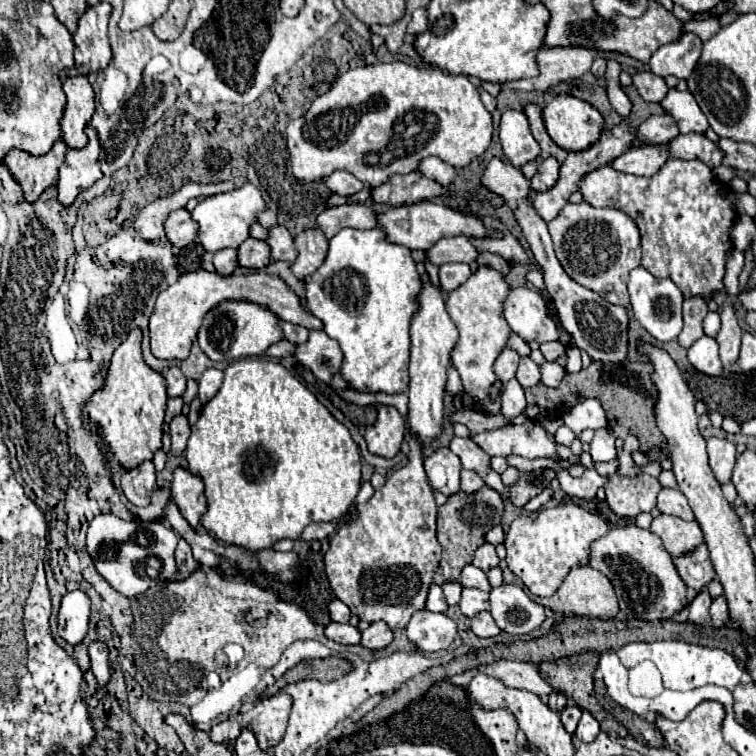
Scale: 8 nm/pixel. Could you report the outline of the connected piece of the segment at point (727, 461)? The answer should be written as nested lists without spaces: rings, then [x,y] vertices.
[[[707,438],[709,466],[715,478],[725,484],[731,480],[731,470],[735,466],[735,444],[725,438]]]

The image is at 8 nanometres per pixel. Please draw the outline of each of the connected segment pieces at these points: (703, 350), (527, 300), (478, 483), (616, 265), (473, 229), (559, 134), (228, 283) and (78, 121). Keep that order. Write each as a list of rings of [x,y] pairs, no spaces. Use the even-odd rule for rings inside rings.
[[[703,336],[699,338],[687,352],[689,364],[699,370],[701,374],[707,376],[721,376],[723,374],[723,364],[719,360],[719,346],[715,338]]]
[[[513,288],[503,304],[503,314],[509,328],[525,342],[557,340],[559,332],[547,312],[547,304],[537,290]]]
[[[461,470],[461,490],[465,490],[467,494],[473,494],[483,486],[485,486],[485,480],[475,470]]]
[[[567,202],[547,226],[563,270],[577,284],[597,292],[607,302],[627,308],[627,276],[633,268],[641,266],[641,234],[631,216],[617,208],[593,208],[587,202]]]
[[[431,200],[411,204],[411,206],[397,206],[387,212],[381,212],[379,214],[379,230],[385,232],[387,242],[401,244],[407,248],[419,248],[419,250],[431,248],[443,236],[459,236],[459,234],[463,234],[463,236],[487,236],[487,234],[499,236],[499,232],[485,230],[485,226],[479,218],[463,216],[461,212],[457,212],[453,208],[443,206],[443,204],[435,204]]]
[[[569,94],[553,98],[543,110],[543,120],[551,140],[569,152],[589,148],[603,130],[601,114],[591,104]]]
[[[199,268],[197,272],[187,272],[179,276],[179,280],[173,286],[169,286],[157,296],[155,310],[149,320],[153,356],[161,360],[185,360],[193,346],[195,334],[203,322],[203,316],[211,308],[215,308],[215,304],[221,304],[223,300],[251,300],[253,304],[265,306],[271,312],[275,312],[279,320],[305,326],[307,330],[321,328],[321,322],[315,316],[311,316],[305,308],[301,308],[297,294],[293,294],[287,288],[287,284],[277,276],[269,276],[261,272],[249,272],[249,274],[239,274],[239,276],[233,276],[233,274],[219,276],[219,274],[211,274]]]
[[[71,76],[63,82],[63,92],[67,104],[63,110],[63,120],[59,120],[61,140],[69,148],[83,148],[87,144],[85,126],[95,112],[95,92],[85,76]]]

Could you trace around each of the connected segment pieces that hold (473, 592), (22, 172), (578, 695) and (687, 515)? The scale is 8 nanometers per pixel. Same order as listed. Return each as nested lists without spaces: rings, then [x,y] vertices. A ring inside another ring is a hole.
[[[463,588],[459,606],[467,618],[473,618],[477,612],[489,610],[489,594],[477,588]]]
[[[57,140],[53,148],[43,156],[31,156],[21,150],[11,150],[3,164],[9,168],[11,176],[15,176],[17,184],[23,188],[23,196],[27,202],[35,202],[45,188],[57,182],[57,170],[65,160],[67,146]]]
[[[575,654],[575,656],[567,656],[567,658],[561,658],[561,660],[555,660],[555,662],[543,662],[541,664],[541,676],[547,684],[553,686],[553,690],[557,692],[563,692],[567,698],[573,698],[575,704],[581,708],[581,710],[587,710],[591,712],[597,722],[601,724],[601,730],[607,732],[611,738],[625,738],[627,736],[627,730],[625,726],[621,726],[609,712],[603,710],[603,706],[597,702],[595,694],[593,694],[593,672],[599,664],[599,656],[601,654]]]
[[[663,488],[657,496],[657,508],[663,514],[679,516],[683,520],[693,520],[693,512],[687,504],[687,498],[677,488]]]

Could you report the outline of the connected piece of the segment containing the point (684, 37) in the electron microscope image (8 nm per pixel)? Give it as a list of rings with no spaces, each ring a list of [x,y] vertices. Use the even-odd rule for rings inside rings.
[[[683,32],[679,40],[661,46],[649,60],[649,68],[657,76],[677,76],[687,80],[701,56],[701,38],[693,32]]]

